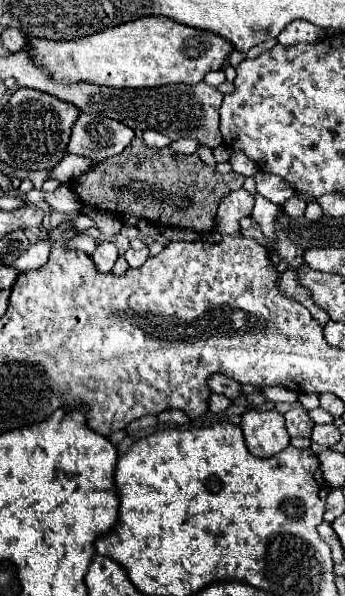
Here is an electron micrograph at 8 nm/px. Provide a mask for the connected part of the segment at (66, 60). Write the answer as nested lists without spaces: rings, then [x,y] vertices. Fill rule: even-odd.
[[[142,17],[106,31],[98,31],[86,39],[72,39],[72,41],[46,41],[46,39],[32,39],[28,37],[28,43],[32,45],[32,55],[36,63],[46,69],[56,81],[62,83],[74,83],[74,81],[88,81],[88,83],[100,83],[106,87],[116,89],[136,89],[136,87],[162,87],[170,83],[188,83],[198,85],[206,73],[220,71],[234,47],[226,43],[220,35],[214,35],[212,31],[198,31],[196,27],[186,27],[182,23],[174,23],[174,19],[166,17]]]

